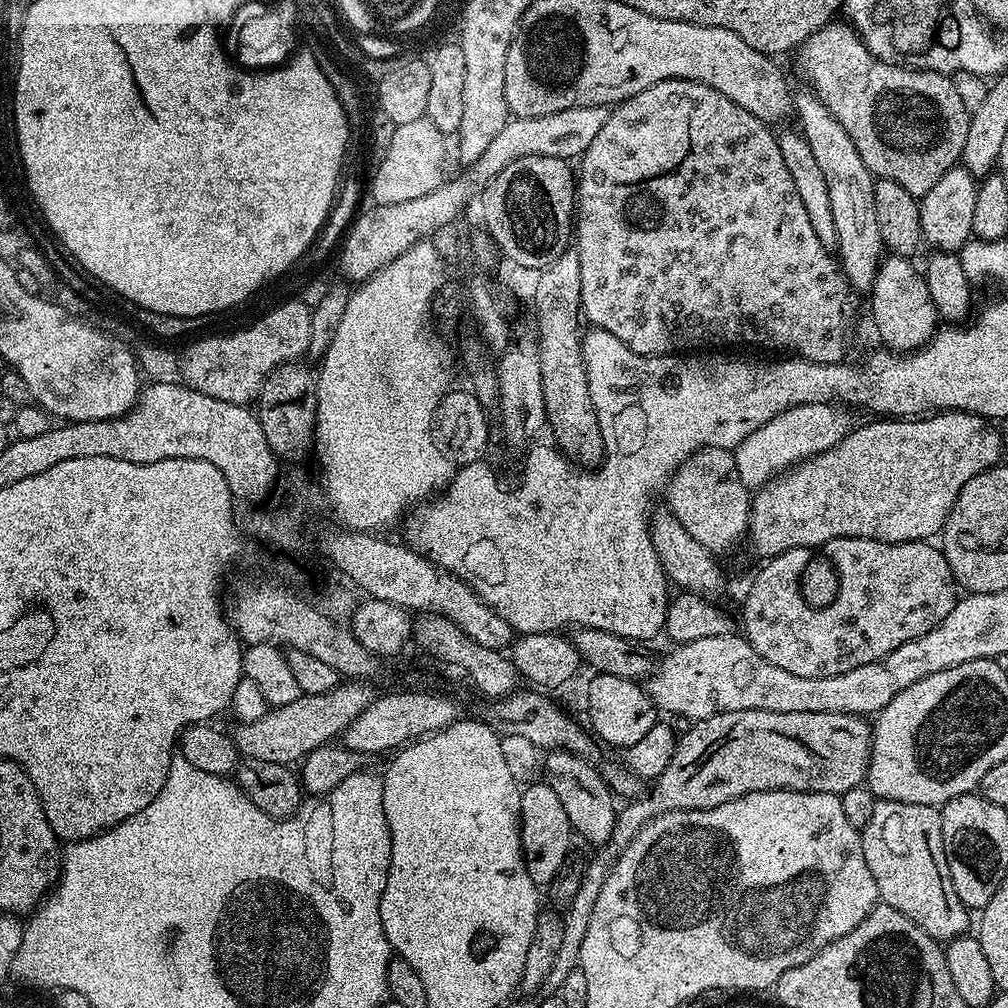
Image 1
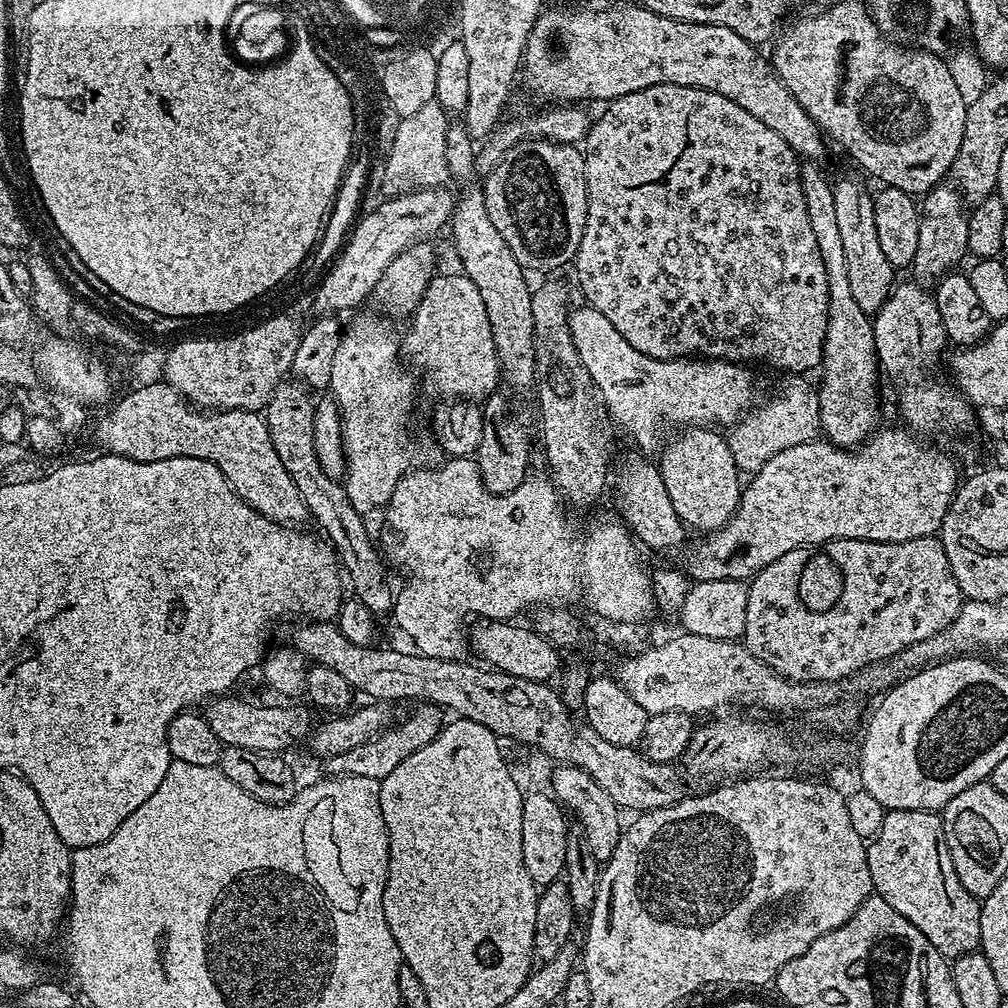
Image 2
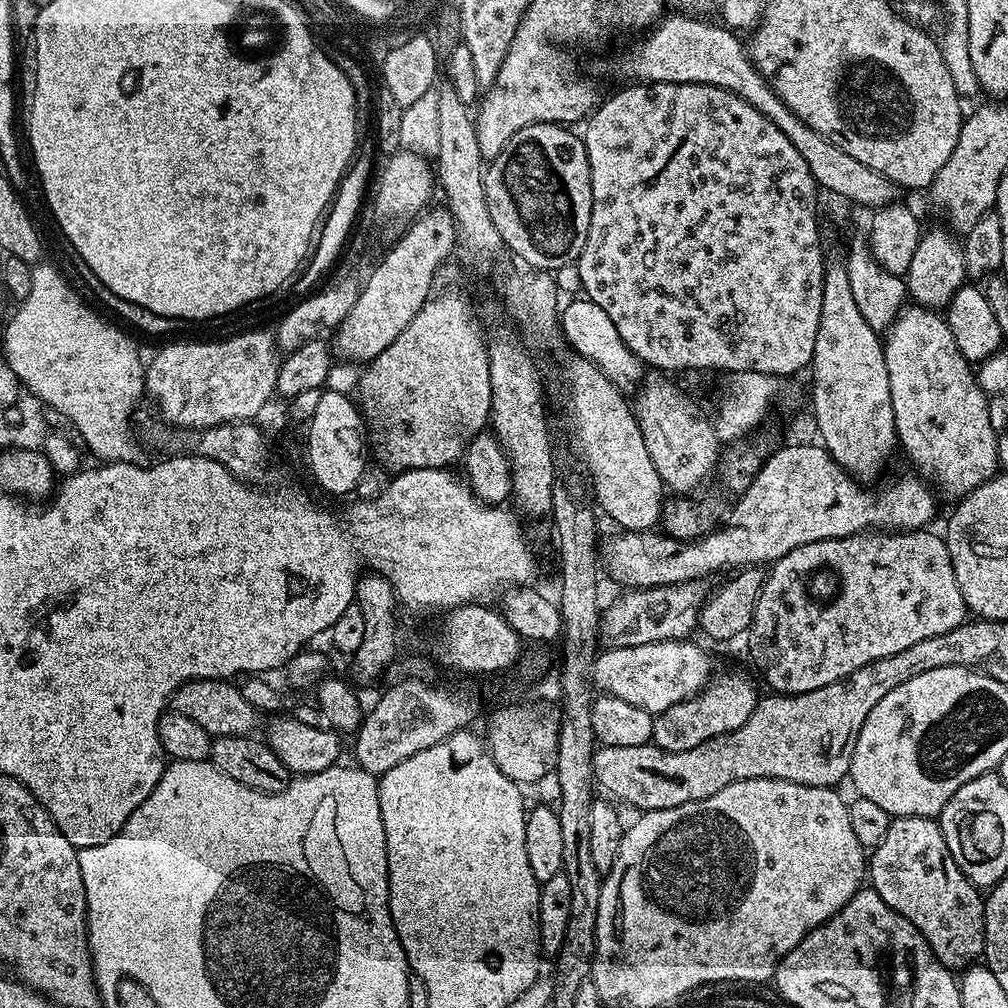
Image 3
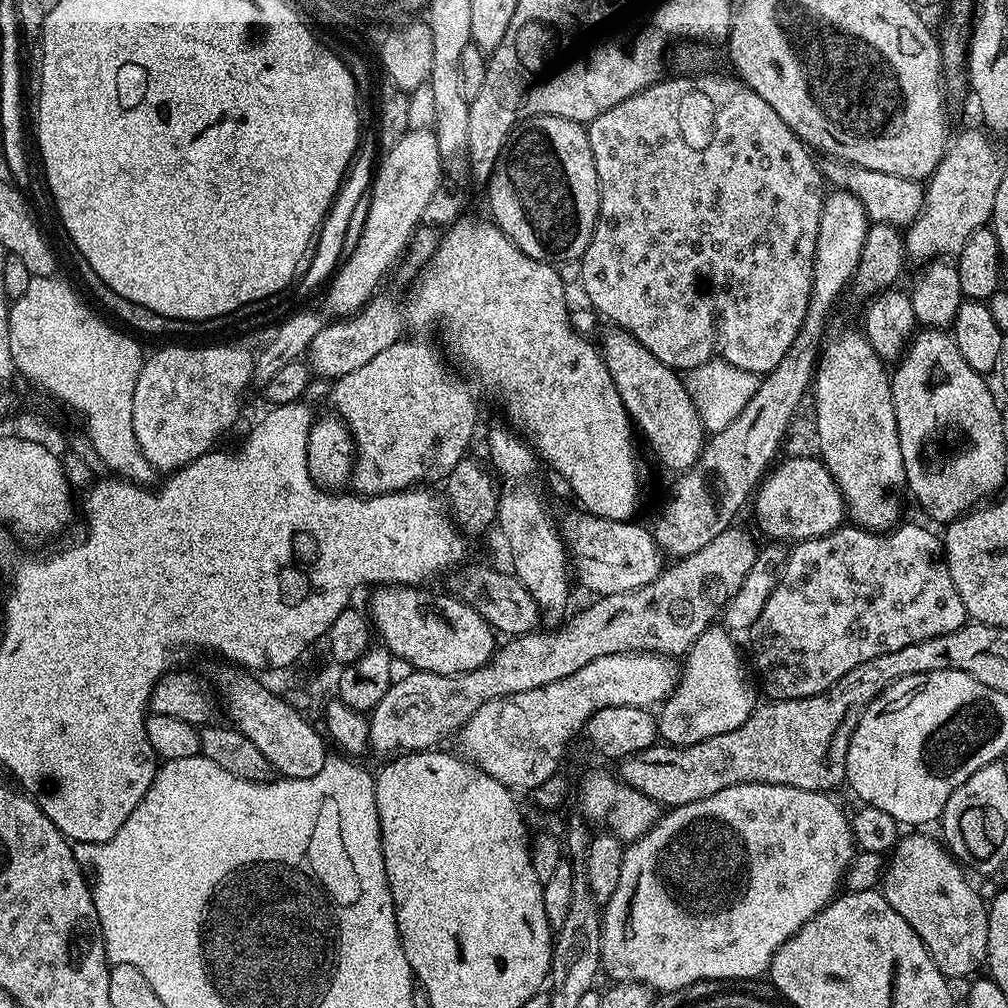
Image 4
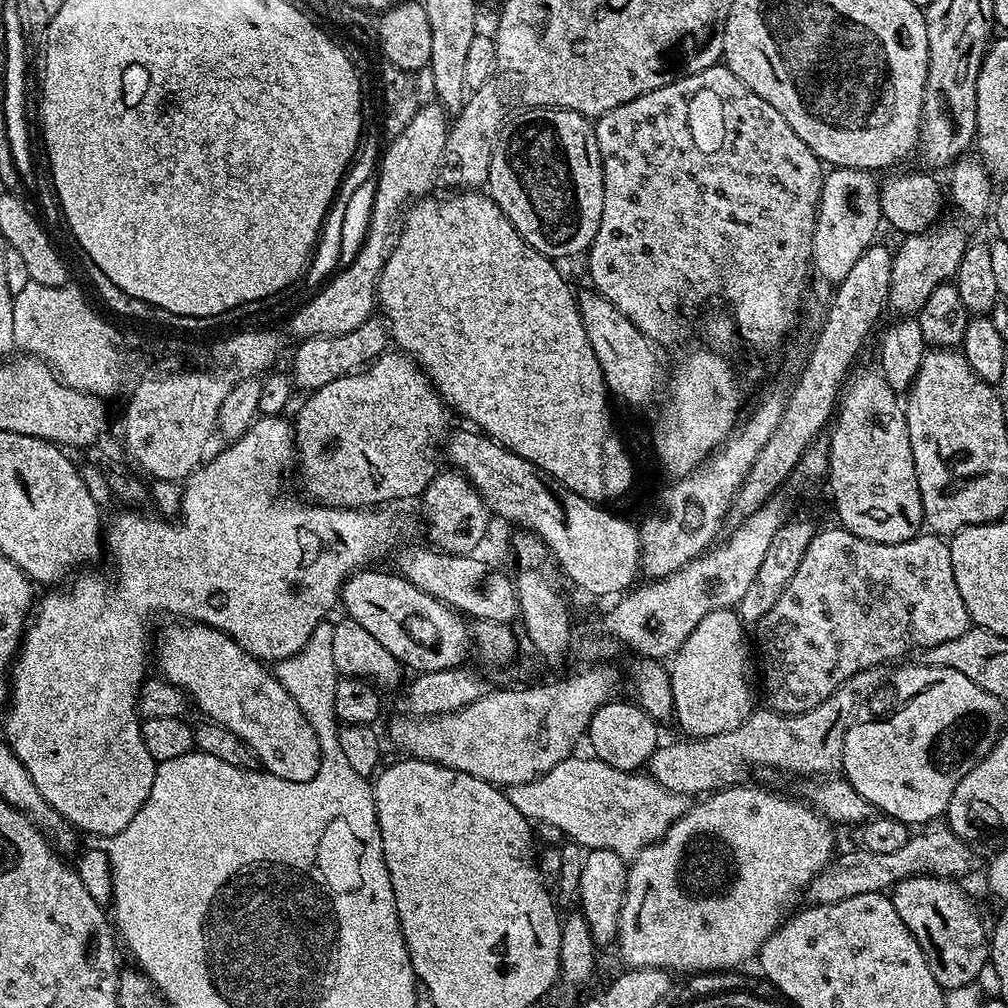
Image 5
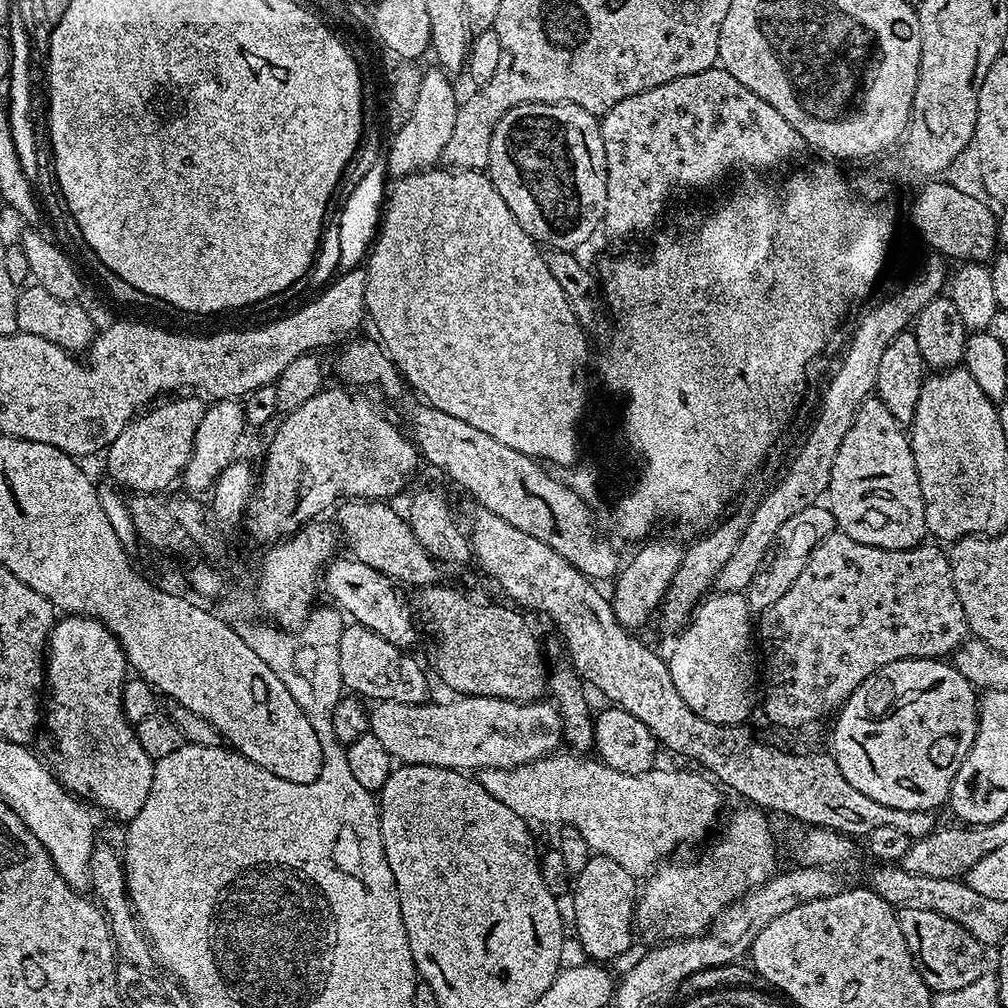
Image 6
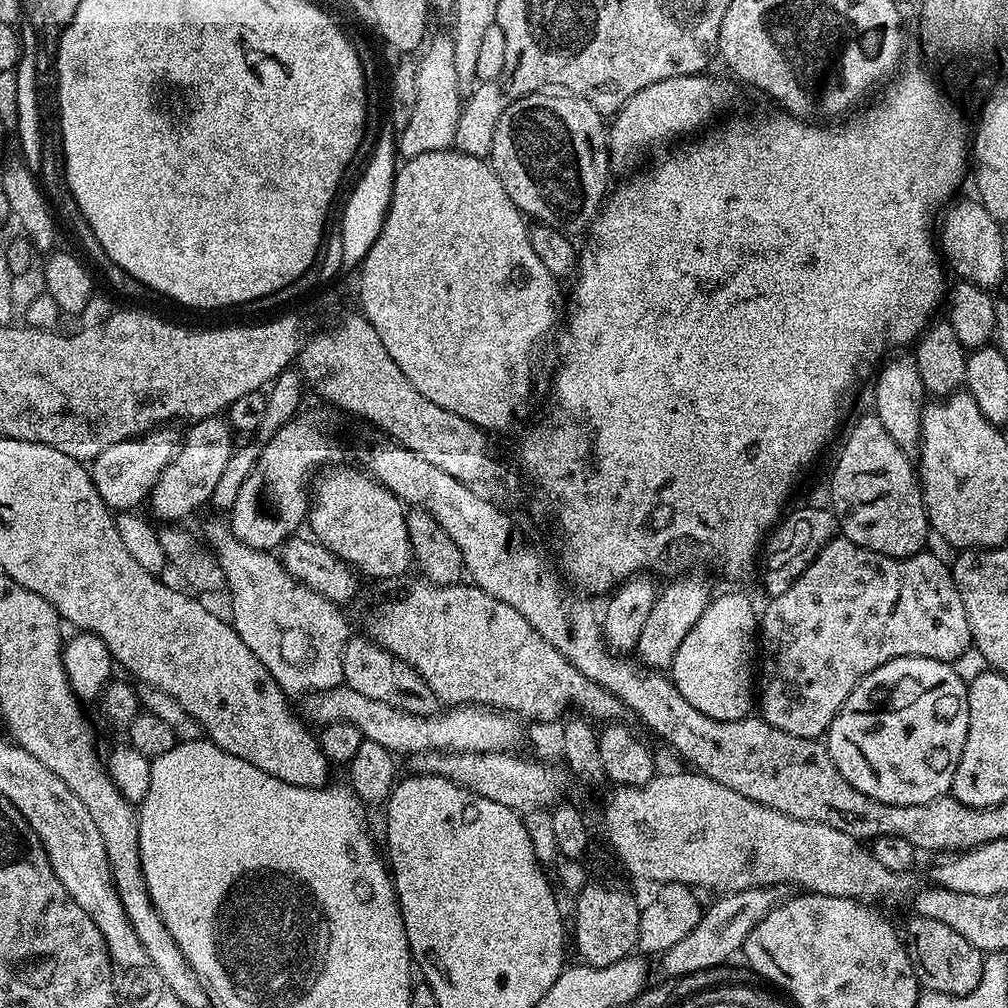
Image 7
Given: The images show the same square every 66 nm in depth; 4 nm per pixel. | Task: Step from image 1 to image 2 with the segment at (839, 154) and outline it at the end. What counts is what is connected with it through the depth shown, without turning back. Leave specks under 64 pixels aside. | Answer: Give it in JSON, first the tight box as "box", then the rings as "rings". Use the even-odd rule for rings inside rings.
{"box":[834,180,897,314],"rings":[[[836,180],[834,207],[838,230],[842,238],[842,251],[846,254],[846,271],[850,277],[850,290],[858,306],[869,314],[876,313],[891,294],[897,269],[886,262],[886,254],[878,243],[878,229],[874,223],[874,196],[856,180]],[[893,279],[893,280],[892,280]]]}

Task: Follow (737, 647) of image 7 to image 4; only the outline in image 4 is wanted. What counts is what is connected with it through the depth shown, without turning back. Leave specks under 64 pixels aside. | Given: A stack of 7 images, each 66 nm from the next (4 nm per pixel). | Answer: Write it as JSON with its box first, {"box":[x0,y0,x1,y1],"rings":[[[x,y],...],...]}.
{"box":[657,626,757,747],"rings":[[[722,626],[708,628],[695,640],[683,661],[679,683],[658,712],[657,733],[665,743],[684,747],[729,733],[742,726],[756,708],[757,685],[755,688],[733,640]]]}

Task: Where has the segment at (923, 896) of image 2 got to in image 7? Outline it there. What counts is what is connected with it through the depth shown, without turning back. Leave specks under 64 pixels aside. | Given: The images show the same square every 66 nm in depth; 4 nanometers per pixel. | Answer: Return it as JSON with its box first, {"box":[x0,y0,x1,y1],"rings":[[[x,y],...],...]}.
{"box":[906,915,984,996],"rings":[[[913,915],[911,919],[912,921],[908,924],[908,932],[912,937],[907,937],[906,947],[917,980],[929,992],[941,992],[951,996],[970,994],[970,990],[974,990],[982,978],[982,966],[984,965],[982,953],[974,946],[970,946],[970,942],[966,942],[966,938],[962,938],[962,934],[950,930],[950,926],[944,925],[943,922],[934,922],[934,918],[918,915]]]}

